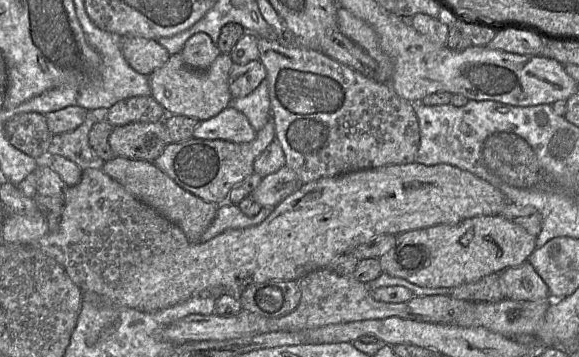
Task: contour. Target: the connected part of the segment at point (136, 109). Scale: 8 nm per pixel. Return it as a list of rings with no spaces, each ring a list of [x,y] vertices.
[[[135,96],[112,105],[106,114],[107,121],[114,127],[134,122],[160,122],[168,114],[152,96]]]

